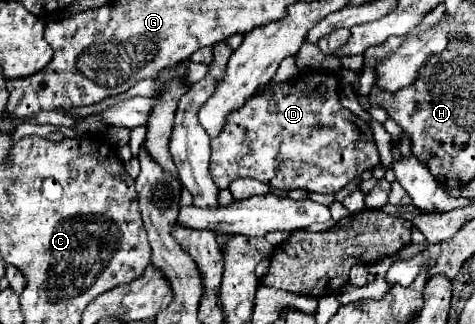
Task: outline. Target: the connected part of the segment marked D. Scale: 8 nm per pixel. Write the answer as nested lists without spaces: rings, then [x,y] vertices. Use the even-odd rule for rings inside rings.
[[[311,71],[305,73],[303,81],[279,83],[269,91],[249,99],[245,107],[231,111],[221,135],[211,139],[209,171],[217,187],[227,189],[231,181],[239,177],[251,177],[281,191],[305,189],[317,193],[337,193],[349,181],[379,165],[379,153],[371,127],[341,105],[339,93],[335,95],[335,87],[339,91],[339,79],[333,73]]]

